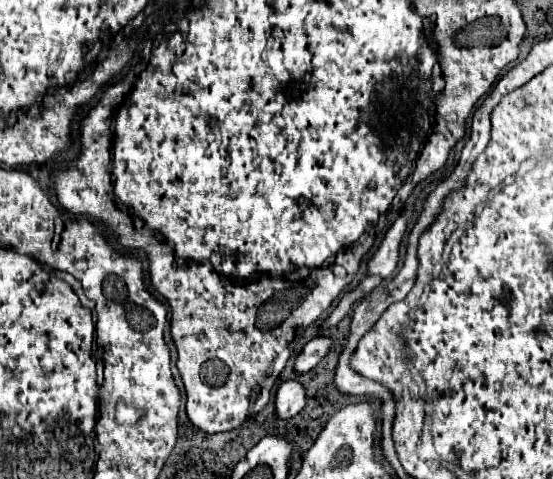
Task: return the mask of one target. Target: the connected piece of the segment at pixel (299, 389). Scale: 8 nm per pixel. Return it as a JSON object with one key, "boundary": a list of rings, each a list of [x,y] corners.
{"boundary":[[[286,380],[276,392],[276,414],[280,418],[292,418],[306,406],[306,388],[300,380]]]}

